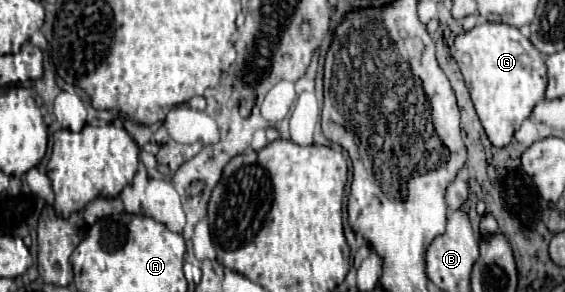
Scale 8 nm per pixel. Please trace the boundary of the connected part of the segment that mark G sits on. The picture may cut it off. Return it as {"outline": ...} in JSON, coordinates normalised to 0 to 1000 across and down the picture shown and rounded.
{"outline":[[[857,75],[807,123],[804,205],[814,226],[860,466],[881,507],[903,493],[924,411],[931,411],[942,370],[956,342],[963,342],[966,219],[959,185],[931,123],[924,123],[917,96],[899,82]]]}

